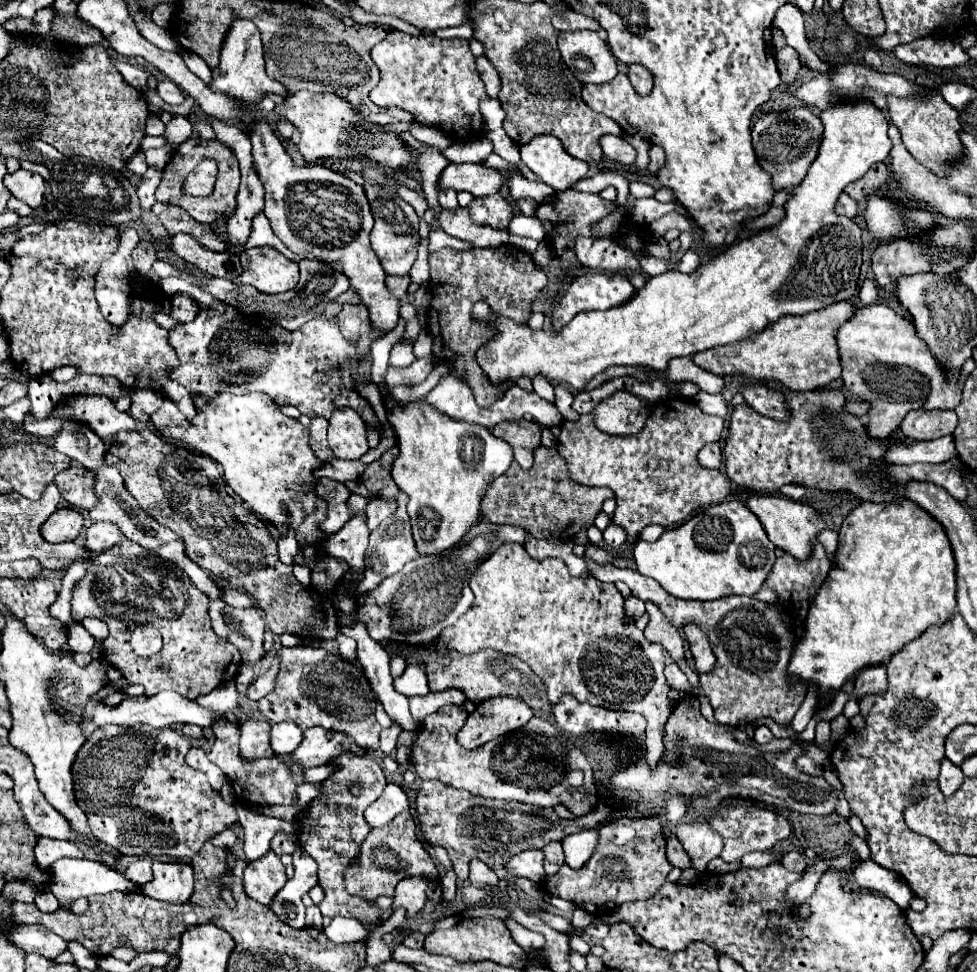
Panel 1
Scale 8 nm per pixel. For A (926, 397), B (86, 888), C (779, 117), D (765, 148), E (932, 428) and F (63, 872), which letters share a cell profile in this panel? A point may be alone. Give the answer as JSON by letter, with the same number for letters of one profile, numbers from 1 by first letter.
{"A":1,"B":2,"C":3,"D":3,"E":4,"F":2}

